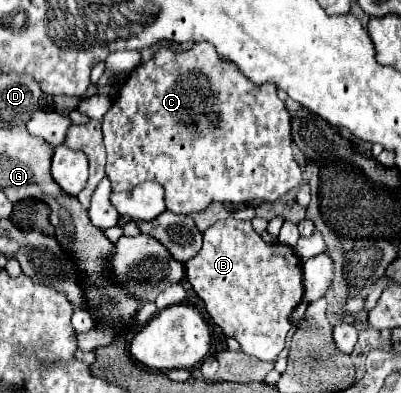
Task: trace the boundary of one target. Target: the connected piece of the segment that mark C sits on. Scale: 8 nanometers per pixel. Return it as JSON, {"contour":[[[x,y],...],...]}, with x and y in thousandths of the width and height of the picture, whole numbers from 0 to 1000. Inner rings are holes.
{"contour":[[[491,109],[476,130],[456,130],[456,135],[436,135],[421,120],[401,120],[377,155],[342,165],[322,186],[312,211],[302,216],[292,247],[282,252],[277,277],[257,298],[257,359],[262,359],[262,379],[267,379],[262,440],[282,466],[282,486],[317,486],[357,461],[392,461],[411,476],[416,532],[431,542],[451,542],[451,547],[501,537],[536,511],[621,517],[621,522],[656,517],[656,511],[691,511],[751,471],[751,430],[736,415],[731,379],[726,379],[726,293],[721,293],[711,262],[691,247],[691,221],[676,211],[636,216],[636,211],[616,206],[591,176],[576,176],[576,165],[556,165],[556,155],[546,155],[546,140],[536,135],[536,120],[526,109]]]}

